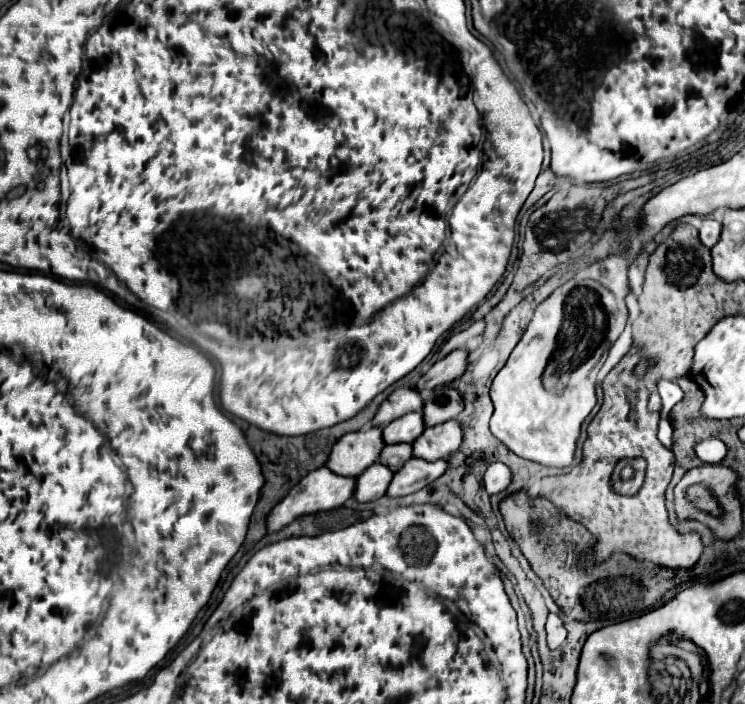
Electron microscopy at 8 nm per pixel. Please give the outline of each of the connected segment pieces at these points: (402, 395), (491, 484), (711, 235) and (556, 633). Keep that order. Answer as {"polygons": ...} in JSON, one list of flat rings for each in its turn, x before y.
{"polygons":[[[399,388,381,404,381,408,377,410,371,424,383,428,389,422,393,422,409,412,417,412,417,410,421,410,421,394,413,388]],[[493,462,489,464,483,480,485,480,485,488,489,494,503,492,511,482,511,470,503,462]],[[705,218,705,220,703,220,703,226,701,226,701,230,699,230,701,242,703,242,707,248,713,248,713,246,717,244,719,236,721,236,721,222,717,222,717,220,713,220,713,218]],[[549,614,547,618,547,644,551,650,559,648,567,638,567,630,557,614]]]}

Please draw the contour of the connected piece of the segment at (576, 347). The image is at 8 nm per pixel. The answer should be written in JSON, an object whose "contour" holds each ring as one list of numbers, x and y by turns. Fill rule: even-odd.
{"contour":[[625,244,621,250,579,270,575,278,559,286,549,298,545,298,537,306,519,344,515,346,505,366,495,376,491,386,491,400,495,404,495,412,491,418,491,432,517,456,547,466,569,466,573,462,581,422,589,416,589,412,597,404,595,394,597,372,607,360,609,348,613,346,613,342,619,338,619,334,627,324,625,296,629,294,629,266,631,266,631,252,629,244]]}

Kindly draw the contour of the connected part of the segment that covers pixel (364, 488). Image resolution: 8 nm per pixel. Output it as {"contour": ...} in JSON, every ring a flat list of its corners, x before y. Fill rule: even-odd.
{"contour":[[375,462,371,464,361,476,357,476,353,498,357,502,373,502,385,496,389,480,393,478,393,472,387,470,383,464]]}

